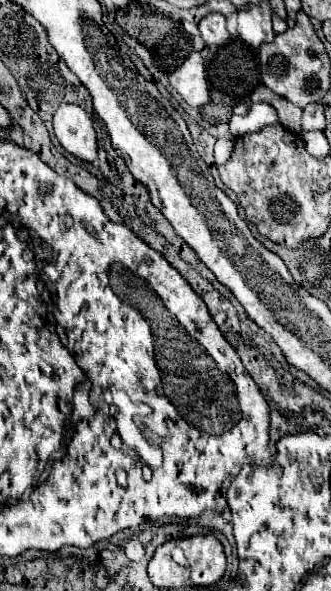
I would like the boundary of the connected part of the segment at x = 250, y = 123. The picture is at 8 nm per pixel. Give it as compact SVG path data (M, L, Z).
M263 101L249 103L249 111L245 115L233 115L233 119L229 123L233 137L245 135L245 133L255 133L269 125L279 125L279 115L273 105L263 103Z

